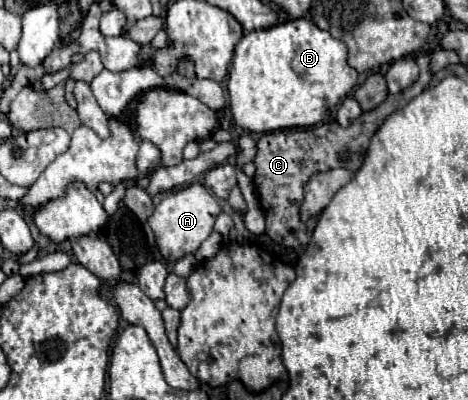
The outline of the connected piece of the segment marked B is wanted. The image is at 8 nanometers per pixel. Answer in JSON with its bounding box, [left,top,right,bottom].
[229,19,359,133]

